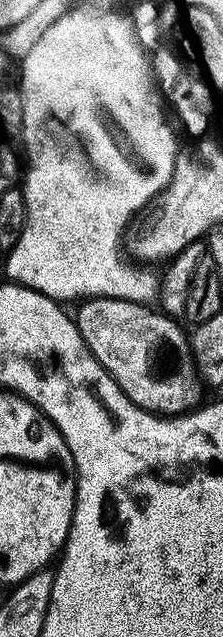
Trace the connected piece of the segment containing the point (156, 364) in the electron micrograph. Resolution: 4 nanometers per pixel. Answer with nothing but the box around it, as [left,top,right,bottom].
[76,296,204,418]

